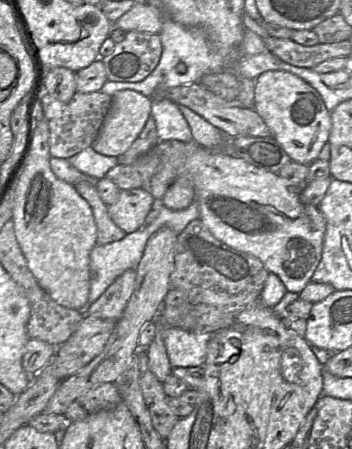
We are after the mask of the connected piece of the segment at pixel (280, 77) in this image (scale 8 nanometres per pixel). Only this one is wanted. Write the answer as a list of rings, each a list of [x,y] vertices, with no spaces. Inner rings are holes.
[[[265,71],[254,80],[253,108],[291,161],[310,165],[318,159],[323,145],[328,142],[331,116],[320,94],[307,82],[291,72]]]

